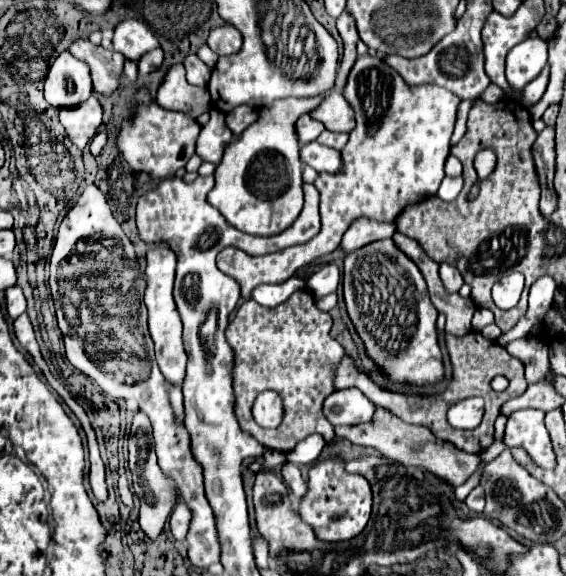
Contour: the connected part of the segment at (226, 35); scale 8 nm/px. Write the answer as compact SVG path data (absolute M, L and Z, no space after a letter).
M222 25L222 27L216 27L210 31L208 45L218 55L232 55L232 53L240 51L242 35L232 25Z

